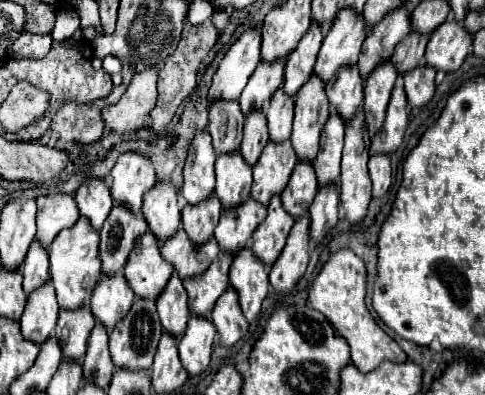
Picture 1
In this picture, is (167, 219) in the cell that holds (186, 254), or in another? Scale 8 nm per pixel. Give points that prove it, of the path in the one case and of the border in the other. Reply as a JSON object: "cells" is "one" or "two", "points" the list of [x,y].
{"cells":"two","points":[[159,244],[164,244],[168,239],[171,239],[174,235],[177,235],[178,231],[182,227]]}

